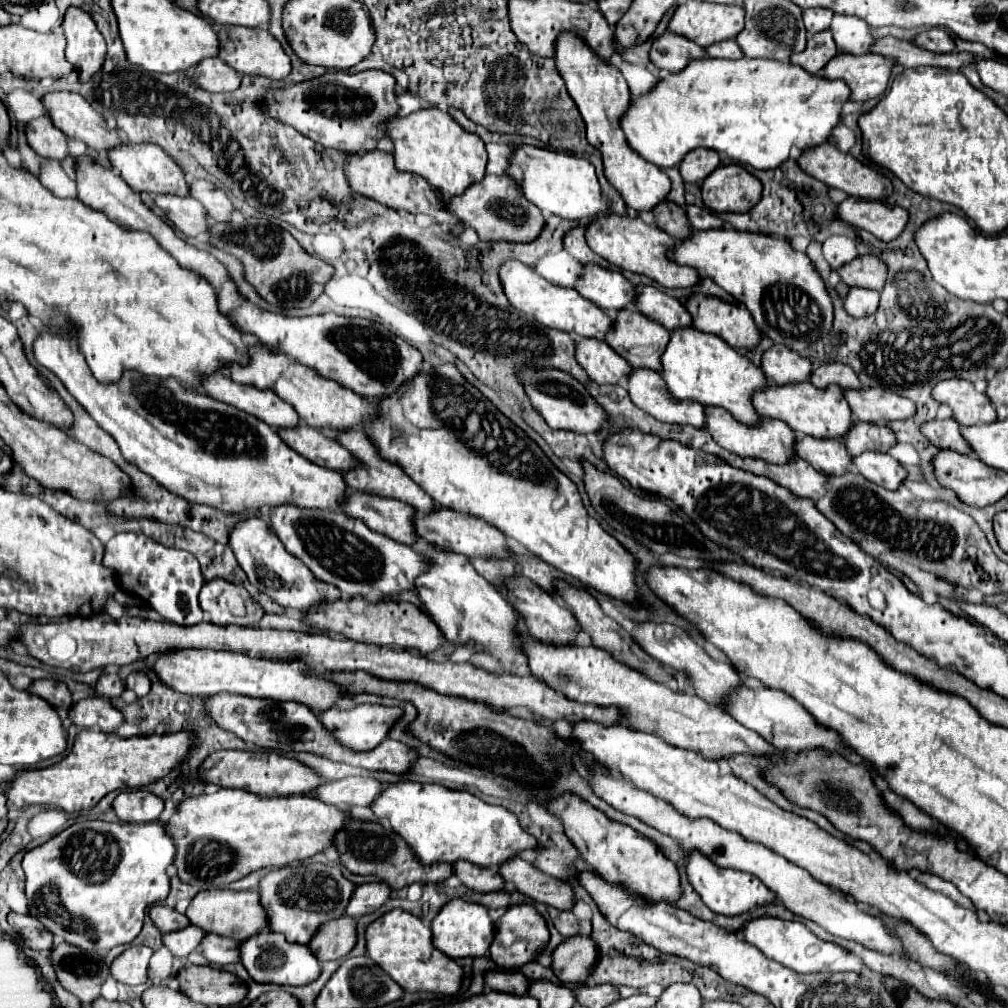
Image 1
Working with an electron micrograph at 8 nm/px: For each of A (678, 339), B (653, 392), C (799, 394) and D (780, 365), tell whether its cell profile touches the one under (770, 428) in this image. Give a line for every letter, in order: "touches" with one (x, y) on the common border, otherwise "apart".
A: touches (734, 417)
B: touches (705, 417)
C: touches (784, 423)
D: apart

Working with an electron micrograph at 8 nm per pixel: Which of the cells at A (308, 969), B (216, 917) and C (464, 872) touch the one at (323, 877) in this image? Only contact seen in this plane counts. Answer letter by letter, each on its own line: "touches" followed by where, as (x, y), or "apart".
A: touches (289, 941)
B: touches (263, 909)
C: apart

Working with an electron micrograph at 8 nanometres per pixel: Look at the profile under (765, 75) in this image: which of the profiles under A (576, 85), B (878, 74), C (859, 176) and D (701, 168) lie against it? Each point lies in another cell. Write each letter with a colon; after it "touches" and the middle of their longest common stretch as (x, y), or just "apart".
A: touches (630, 144)
B: touches (839, 79)
C: touches (814, 146)
D: touches (699, 148)

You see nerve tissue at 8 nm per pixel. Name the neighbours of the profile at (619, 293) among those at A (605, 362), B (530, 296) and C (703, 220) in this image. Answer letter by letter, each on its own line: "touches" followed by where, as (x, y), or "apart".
A: apart
B: touches (587, 299)
C: apart

